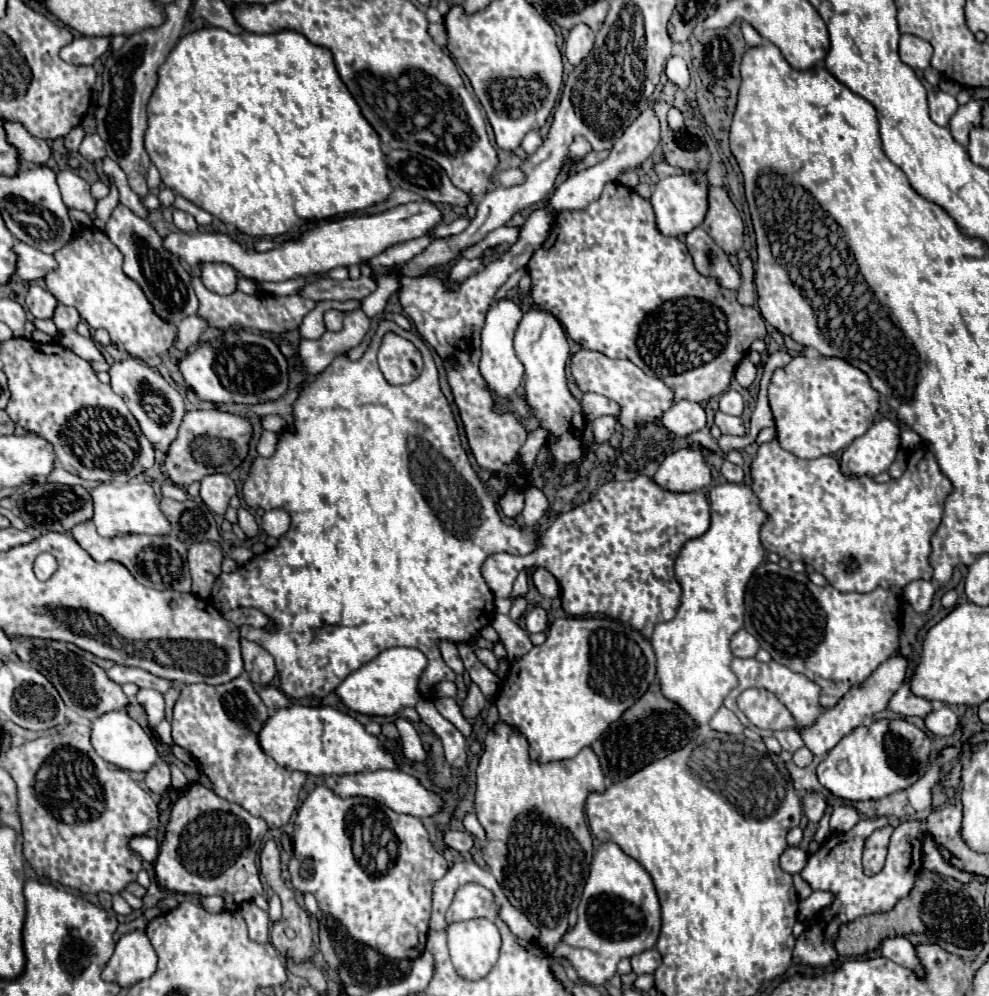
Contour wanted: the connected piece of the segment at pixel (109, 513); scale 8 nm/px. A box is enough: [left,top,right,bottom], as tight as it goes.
[92,480,170,536]

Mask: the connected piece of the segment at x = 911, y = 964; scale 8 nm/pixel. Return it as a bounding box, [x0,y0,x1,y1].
[882,936,926,980]

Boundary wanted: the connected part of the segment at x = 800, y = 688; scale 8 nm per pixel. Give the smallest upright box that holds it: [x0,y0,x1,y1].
[724,658,822,752]

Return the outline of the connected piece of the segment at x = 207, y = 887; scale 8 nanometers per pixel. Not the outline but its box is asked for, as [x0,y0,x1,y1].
[154,784,268,912]

